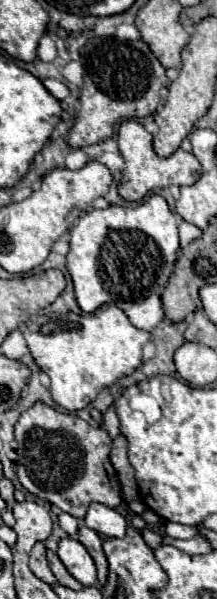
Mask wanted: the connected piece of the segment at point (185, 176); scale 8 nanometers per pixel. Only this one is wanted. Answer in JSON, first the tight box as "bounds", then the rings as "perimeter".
{"bounds":[118,120,200,202],"perimeter":[[[124,120],[120,124],[118,146],[120,146],[120,154],[122,154],[124,164],[126,164],[126,168],[122,172],[120,186],[118,186],[118,194],[128,202],[140,202],[154,188],[166,188],[170,184],[190,186],[200,176],[200,162],[190,152],[184,152],[178,148],[174,152],[174,156],[160,158],[152,148],[152,134],[146,132],[144,126],[138,124],[136,120]]]}

